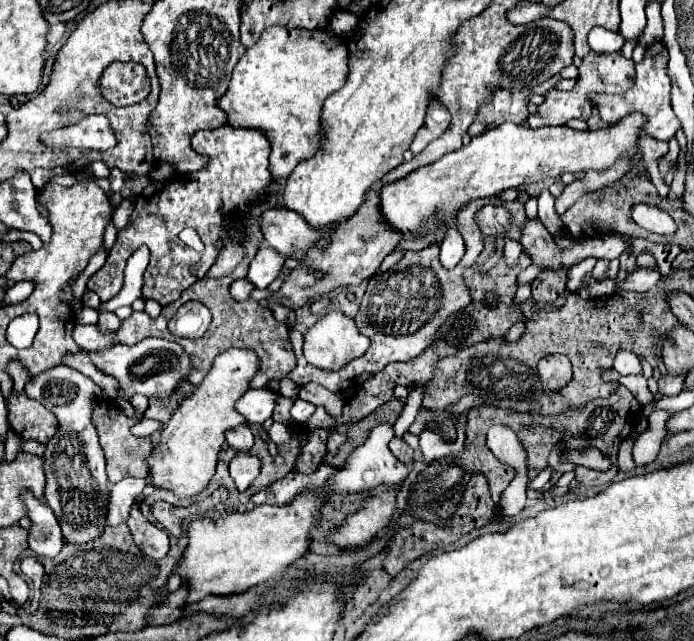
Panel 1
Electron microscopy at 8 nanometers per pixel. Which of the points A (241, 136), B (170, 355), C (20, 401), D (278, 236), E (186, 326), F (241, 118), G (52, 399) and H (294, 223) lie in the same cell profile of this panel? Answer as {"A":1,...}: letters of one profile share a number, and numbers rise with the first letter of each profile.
{"A":1,"B":2,"C":3,"D":4,"E":5,"F":6,"G":7,"H":4}

